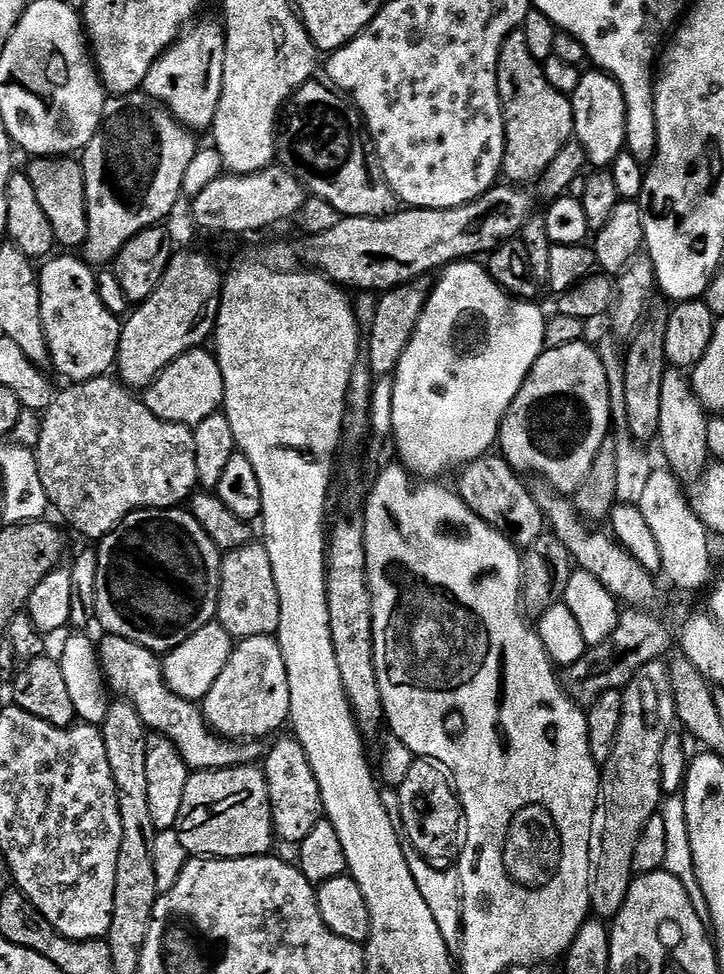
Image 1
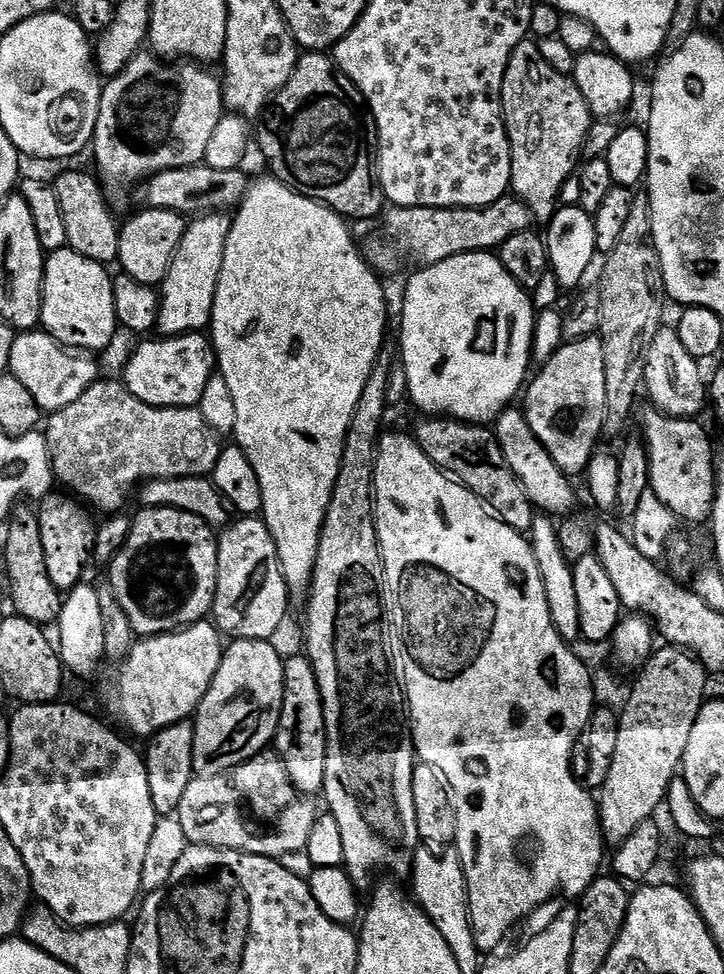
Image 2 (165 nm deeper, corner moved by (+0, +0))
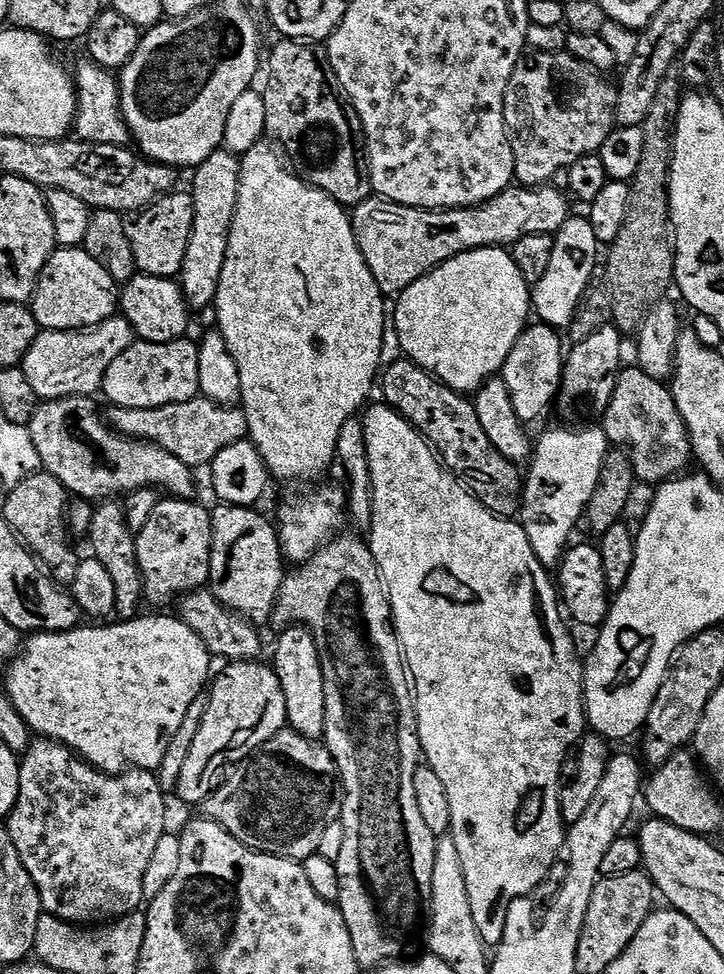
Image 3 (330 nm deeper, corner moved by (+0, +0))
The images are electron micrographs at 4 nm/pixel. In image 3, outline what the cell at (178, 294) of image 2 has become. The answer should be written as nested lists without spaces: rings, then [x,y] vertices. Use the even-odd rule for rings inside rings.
[[[215,152],[194,169],[193,176],[196,177],[192,180],[190,195],[194,202],[194,226],[186,246],[186,258],[182,262],[178,283],[189,309],[211,309],[216,302],[222,266],[226,262],[226,246],[230,242],[230,230],[234,222],[234,210],[238,206],[240,160],[234,152]]]

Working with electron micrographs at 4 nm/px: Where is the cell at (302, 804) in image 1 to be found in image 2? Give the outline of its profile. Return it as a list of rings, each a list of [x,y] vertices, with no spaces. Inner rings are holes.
[[[304,654],[289,655],[284,662],[284,701],[280,711],[280,725],[276,727],[274,751],[286,766],[286,774],[298,791],[310,797],[323,793],[328,757],[324,703],[314,666]]]

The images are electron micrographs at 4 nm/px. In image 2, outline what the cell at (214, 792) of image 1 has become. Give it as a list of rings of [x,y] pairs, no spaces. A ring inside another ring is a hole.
[[[265,750],[237,768],[213,776],[196,776],[186,786],[178,819],[189,845],[201,844],[211,848],[229,848],[243,852],[248,858],[285,858],[295,852],[303,853],[310,842],[310,832],[318,815],[313,797],[305,796],[290,782],[286,766],[275,751]]]

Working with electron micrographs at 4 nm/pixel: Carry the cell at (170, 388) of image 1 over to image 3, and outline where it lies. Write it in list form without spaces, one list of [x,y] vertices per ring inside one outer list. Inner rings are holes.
[[[188,338],[165,344],[132,344],[110,362],[104,375],[102,396],[117,408],[157,408],[197,399],[200,396],[197,345],[191,344]]]

